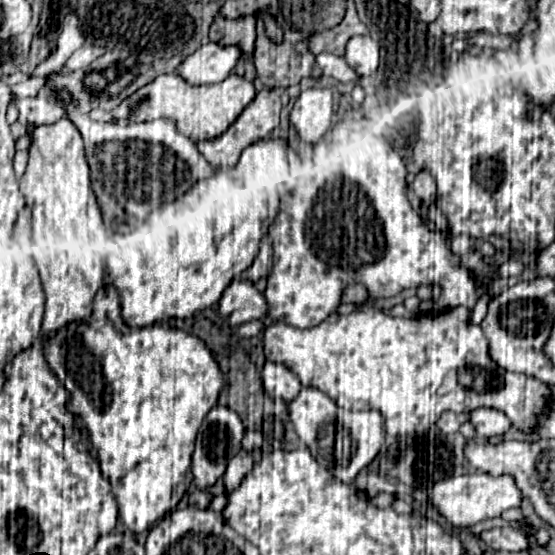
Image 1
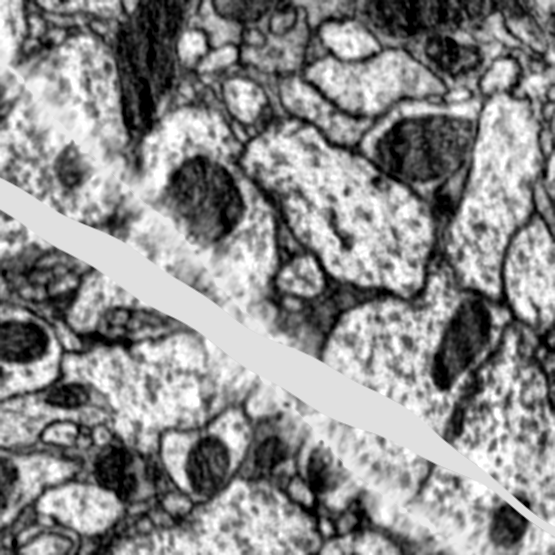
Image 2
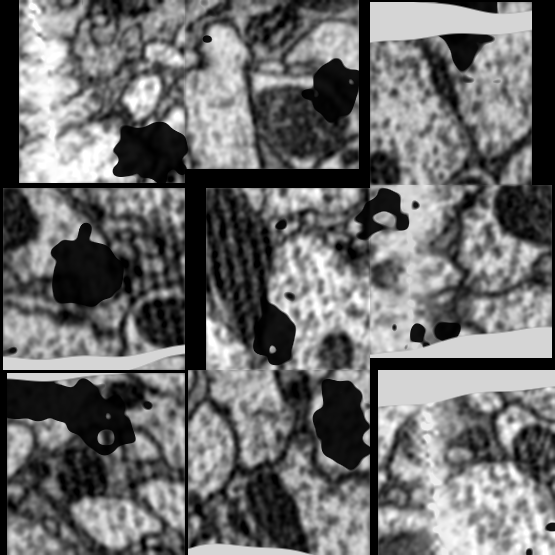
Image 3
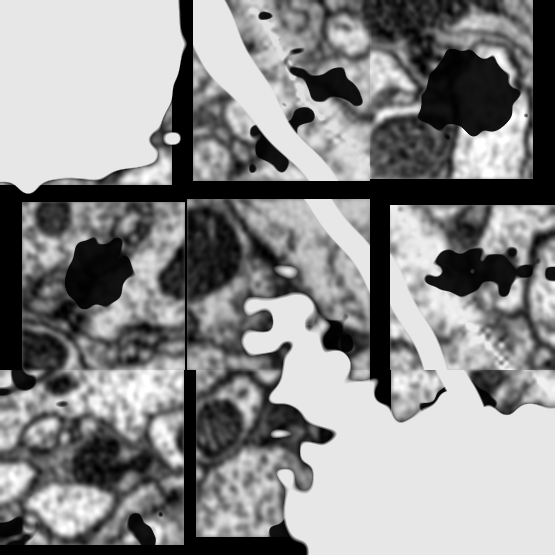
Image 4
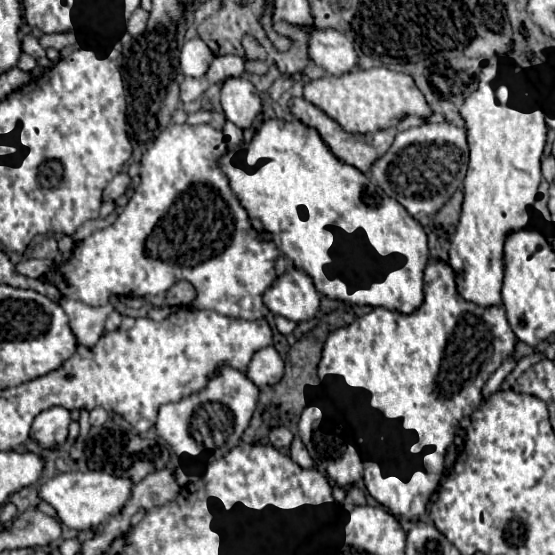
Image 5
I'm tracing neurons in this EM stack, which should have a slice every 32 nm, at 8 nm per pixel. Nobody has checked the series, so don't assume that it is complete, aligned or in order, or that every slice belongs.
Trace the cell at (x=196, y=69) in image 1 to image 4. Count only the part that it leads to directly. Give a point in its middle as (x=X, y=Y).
(x=345, y=33)

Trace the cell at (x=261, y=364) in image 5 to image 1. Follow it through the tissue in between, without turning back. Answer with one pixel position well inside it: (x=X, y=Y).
(x=280, y=383)

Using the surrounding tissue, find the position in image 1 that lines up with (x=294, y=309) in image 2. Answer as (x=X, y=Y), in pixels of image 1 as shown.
(x=251, y=334)

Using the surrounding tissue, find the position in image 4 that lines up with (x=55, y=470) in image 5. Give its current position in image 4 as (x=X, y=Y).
(x=43, y=481)

